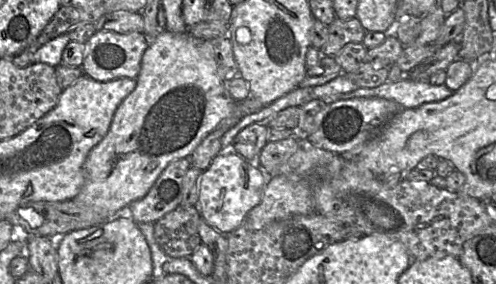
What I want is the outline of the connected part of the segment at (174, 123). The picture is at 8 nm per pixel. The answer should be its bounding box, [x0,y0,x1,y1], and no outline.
[73,29,264,218]

